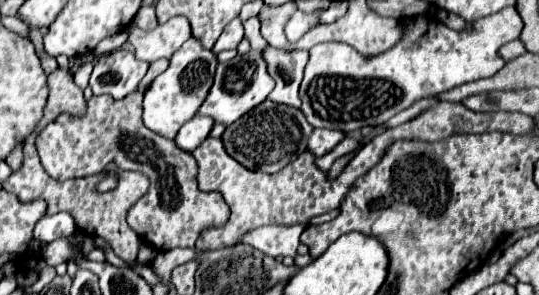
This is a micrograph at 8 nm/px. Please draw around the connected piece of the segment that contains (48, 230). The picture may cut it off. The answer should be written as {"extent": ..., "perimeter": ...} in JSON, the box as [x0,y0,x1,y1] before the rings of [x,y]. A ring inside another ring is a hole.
{"extent":[35,214,69,242],"perimeter":[[[53,214],[53,216],[43,216],[37,226],[35,226],[35,240],[39,242],[53,242],[59,236],[63,236],[69,230],[69,216],[65,214]]]}

